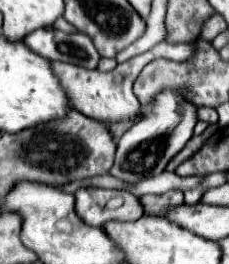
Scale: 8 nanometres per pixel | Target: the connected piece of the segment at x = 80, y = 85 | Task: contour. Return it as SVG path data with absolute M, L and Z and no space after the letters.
M164 41L164 43L158 43L154 49L142 53L138 57L132 57L126 63L118 63L112 71L86 69L86 67L78 67L78 65L70 65L70 63L60 63L60 61L52 63L52 69L60 77L62 85L66 85L66 91L72 97L74 109L78 109L80 113L84 113L90 119L96 119L96 121L102 121L106 125L112 125L112 123L120 123L120 121L134 121L140 115L142 105L136 99L136 95L132 93L132 83L138 77L138 73L142 71L142 67L146 63L150 63L152 59L158 59L158 57L186 61L188 59L188 51L184 51L184 43L170 45L170 43Z

